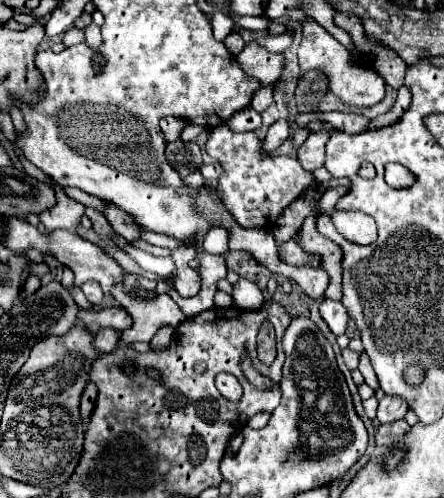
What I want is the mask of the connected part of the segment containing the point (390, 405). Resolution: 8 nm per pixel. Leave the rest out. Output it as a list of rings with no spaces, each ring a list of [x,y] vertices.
[[[384,396],[380,400],[380,404],[378,404],[378,420],[380,420],[380,424],[400,420],[400,418],[404,418],[406,412],[408,412],[408,404],[400,396]]]

